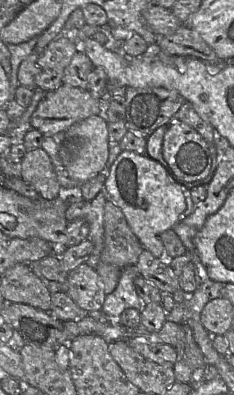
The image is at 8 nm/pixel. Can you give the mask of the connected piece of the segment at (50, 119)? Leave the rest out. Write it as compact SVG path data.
M61 85L58 89L46 92L30 119L31 128L43 135L60 136L71 125L102 112L103 101L94 98L88 90Z

